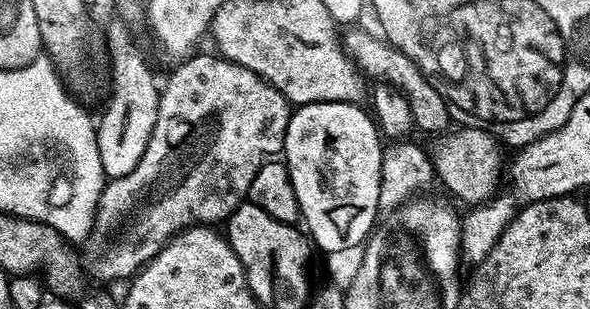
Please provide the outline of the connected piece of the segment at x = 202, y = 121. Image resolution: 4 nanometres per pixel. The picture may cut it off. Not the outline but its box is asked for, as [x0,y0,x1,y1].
[79,52,290,281]

